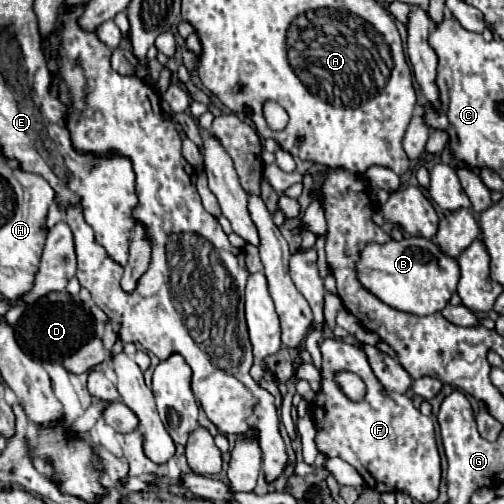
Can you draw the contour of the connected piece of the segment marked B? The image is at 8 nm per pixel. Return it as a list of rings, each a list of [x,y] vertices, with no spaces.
[[[408,237],[402,241],[390,241],[386,245],[366,245],[356,265],[360,283],[372,291],[386,305],[414,313],[414,315],[432,315],[444,305],[456,291],[460,279],[458,261],[446,255],[438,243],[426,237]]]

